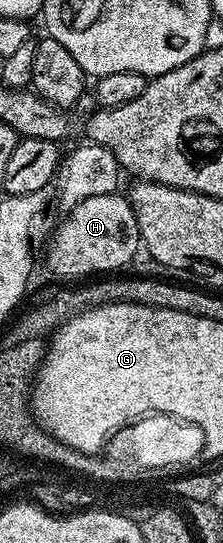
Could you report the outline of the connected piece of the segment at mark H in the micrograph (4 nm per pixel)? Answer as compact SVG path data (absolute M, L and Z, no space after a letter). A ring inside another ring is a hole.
M115 193L112 195L97 195L96 197L88 197L84 201L80 201L75 207L69 208L65 212L66 220L63 221L62 224L59 225L58 228L54 231L54 236L50 239L50 252L46 255L46 263L50 266L50 271L54 275L59 275L59 280L62 281L82 281L87 277L102 277L107 273L118 273L121 267L129 268L131 264L133 264L134 260L139 258L140 248L142 247L142 238L140 237L140 229L136 225L136 213L132 209L132 205L130 204L129 198L125 194Z

